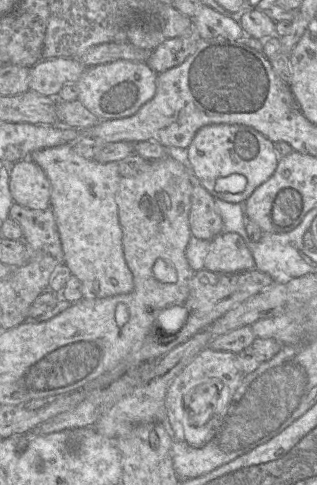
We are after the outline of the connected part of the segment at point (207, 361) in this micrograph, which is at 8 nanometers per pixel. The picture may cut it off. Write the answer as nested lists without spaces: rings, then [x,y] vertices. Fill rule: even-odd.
[[[208,347],[200,351],[199,354],[174,378],[167,389],[165,398],[166,421],[174,440],[186,442],[190,446],[202,446],[207,443],[213,437],[213,425],[215,424],[215,432],[221,425],[228,405],[241,383],[243,376],[244,374],[240,369],[235,353],[216,351]],[[201,383],[214,384],[218,387],[218,395],[211,418],[203,426],[194,427],[188,423],[183,399],[184,395]]]

